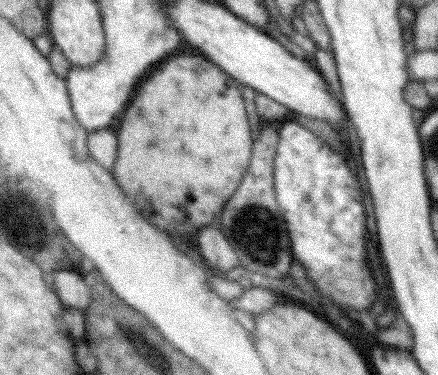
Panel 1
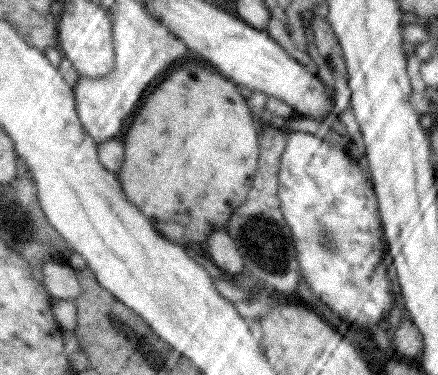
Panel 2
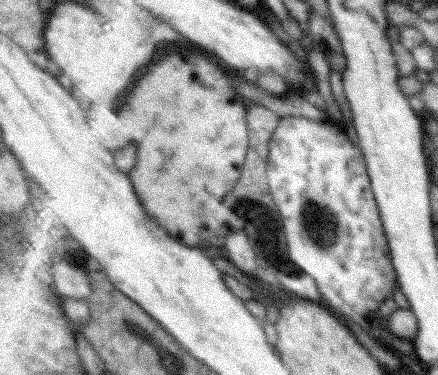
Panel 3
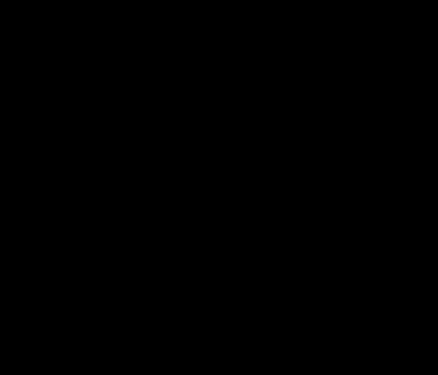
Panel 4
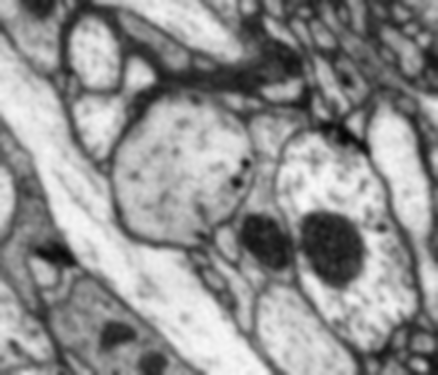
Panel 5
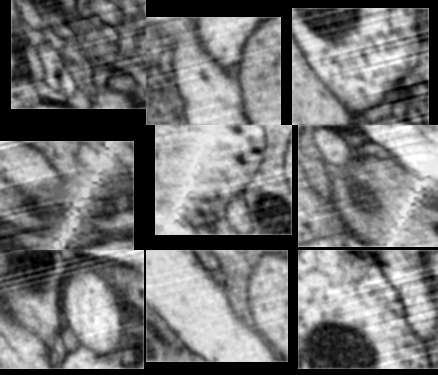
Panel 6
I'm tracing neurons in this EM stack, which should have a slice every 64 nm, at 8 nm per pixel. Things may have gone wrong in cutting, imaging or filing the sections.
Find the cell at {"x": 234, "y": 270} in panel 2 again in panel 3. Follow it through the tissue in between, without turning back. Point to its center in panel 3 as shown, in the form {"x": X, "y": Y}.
{"x": 240, "y": 253}

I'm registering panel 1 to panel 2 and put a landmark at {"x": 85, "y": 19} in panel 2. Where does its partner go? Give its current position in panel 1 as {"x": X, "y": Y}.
{"x": 78, "y": 12}

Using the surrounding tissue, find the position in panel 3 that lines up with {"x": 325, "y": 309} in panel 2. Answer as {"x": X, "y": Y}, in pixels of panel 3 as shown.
{"x": 341, "y": 311}

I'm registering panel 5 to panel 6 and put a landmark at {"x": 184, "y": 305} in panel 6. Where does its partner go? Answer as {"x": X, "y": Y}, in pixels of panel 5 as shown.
{"x": 186, "y": 325}

